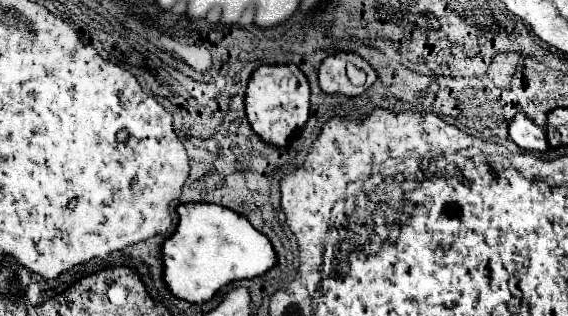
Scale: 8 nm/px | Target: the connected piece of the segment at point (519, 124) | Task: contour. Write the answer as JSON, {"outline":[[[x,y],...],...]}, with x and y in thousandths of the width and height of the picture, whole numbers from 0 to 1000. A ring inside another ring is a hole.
{"outline":[[[921,351],[896,383],[896,434],[924,478],[963,478],[963,427],[942,389],[935,389]]]}

